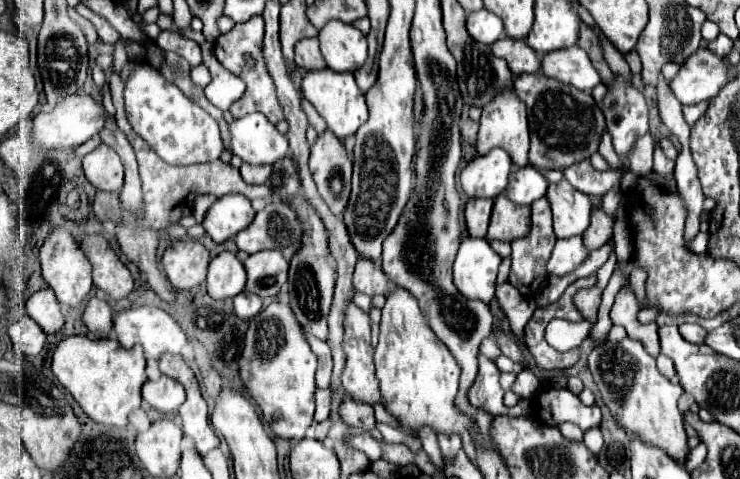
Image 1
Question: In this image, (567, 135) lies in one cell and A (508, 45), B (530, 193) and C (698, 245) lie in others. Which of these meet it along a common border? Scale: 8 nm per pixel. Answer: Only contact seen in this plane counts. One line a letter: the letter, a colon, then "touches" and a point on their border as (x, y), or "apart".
A: touches (526, 72)
B: touches (536, 167)
C: apart

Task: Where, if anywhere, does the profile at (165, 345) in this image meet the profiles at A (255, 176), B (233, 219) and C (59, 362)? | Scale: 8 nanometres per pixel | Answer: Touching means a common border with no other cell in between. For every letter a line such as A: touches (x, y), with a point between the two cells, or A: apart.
A: apart
B: apart
C: touches (122, 345)

